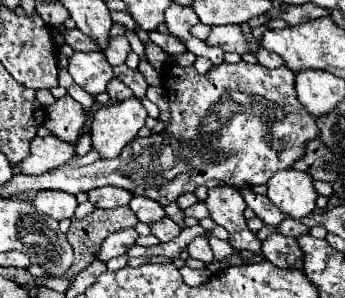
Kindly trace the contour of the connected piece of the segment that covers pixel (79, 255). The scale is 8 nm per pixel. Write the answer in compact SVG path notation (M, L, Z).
M128 205L114 207L114 209L96 209L92 215L84 219L72 219L72 225L66 233L76 253L72 275L80 273L84 267L88 267L96 259L96 253L100 251L104 237L108 237L118 229L136 227L136 225L138 225L138 219Z

